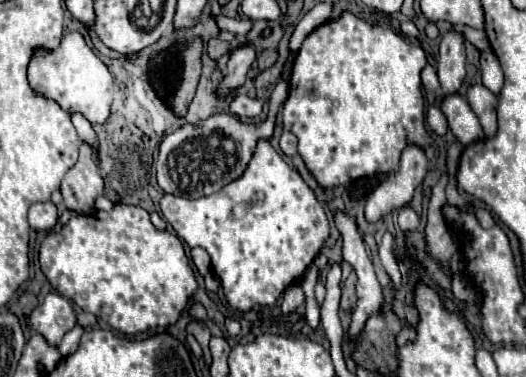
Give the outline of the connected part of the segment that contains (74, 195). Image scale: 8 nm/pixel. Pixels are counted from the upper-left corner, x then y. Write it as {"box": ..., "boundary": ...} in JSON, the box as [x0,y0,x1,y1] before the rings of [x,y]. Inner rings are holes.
{"box":[61,145,103,215],"boundary":[[[81,145],[79,161],[67,171],[61,185],[63,203],[69,211],[77,215],[95,213],[95,199],[103,195],[103,179],[99,175],[99,167],[91,157],[89,145]]]}

